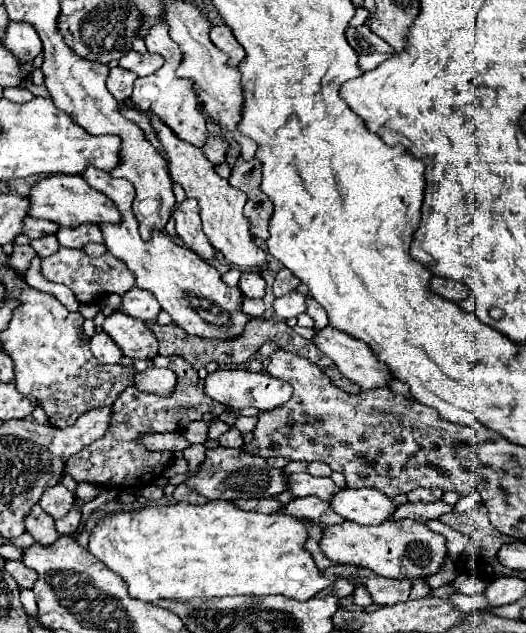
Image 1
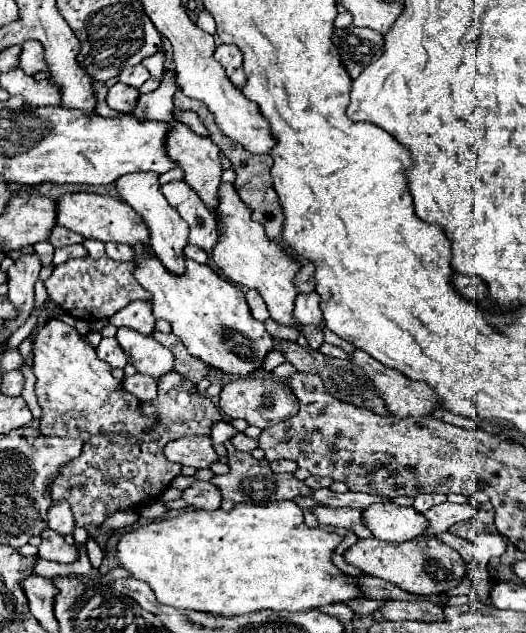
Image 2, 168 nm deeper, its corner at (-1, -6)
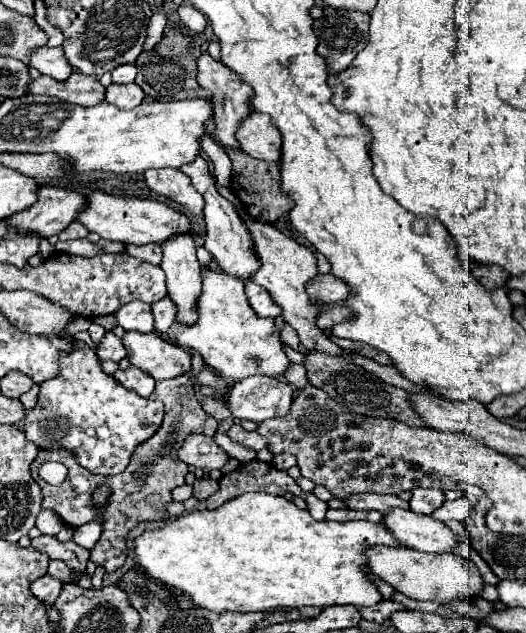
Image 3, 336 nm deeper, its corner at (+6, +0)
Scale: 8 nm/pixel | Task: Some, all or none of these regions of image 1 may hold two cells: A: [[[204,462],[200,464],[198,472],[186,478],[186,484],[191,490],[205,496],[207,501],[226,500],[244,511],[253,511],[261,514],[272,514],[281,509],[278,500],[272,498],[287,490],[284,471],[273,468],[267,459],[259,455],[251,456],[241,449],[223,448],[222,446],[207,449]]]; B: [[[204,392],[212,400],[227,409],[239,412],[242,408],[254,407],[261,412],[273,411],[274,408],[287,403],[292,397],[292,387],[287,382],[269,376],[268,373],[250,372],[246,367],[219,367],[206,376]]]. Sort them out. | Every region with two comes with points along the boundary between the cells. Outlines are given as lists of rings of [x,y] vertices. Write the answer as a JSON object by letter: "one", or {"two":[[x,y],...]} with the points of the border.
{"A":{"two":[[271,497],[236,498],[232,501]]},"B":"one"}

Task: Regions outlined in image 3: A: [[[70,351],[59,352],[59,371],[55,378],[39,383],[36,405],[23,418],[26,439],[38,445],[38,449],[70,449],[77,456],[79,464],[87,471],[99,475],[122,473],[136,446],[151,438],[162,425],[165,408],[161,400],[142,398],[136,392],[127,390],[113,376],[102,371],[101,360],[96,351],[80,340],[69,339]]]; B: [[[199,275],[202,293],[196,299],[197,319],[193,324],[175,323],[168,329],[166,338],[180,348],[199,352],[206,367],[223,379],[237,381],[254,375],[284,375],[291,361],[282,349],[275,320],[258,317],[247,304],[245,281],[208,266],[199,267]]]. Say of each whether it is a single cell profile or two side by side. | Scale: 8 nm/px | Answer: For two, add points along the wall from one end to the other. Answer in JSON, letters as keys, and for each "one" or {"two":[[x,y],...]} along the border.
{"A":"one","B":"one"}

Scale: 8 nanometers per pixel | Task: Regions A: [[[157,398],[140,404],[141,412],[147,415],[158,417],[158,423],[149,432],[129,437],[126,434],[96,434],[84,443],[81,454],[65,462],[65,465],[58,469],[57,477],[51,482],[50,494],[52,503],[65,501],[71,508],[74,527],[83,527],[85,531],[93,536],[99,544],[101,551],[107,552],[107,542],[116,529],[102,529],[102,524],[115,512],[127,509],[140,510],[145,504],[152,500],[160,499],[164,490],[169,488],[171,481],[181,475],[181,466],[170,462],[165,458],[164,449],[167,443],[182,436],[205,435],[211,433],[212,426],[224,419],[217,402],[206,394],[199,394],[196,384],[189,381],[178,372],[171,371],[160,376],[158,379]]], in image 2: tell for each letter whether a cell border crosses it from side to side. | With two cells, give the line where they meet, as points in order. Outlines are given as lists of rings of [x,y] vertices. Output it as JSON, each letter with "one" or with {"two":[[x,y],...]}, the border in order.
{"A":"one"}

